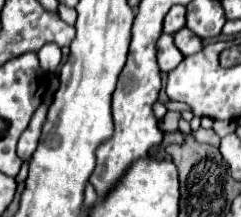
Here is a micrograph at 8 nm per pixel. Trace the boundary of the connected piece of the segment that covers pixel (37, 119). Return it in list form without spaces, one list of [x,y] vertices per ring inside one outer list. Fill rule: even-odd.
[[[42,104],[34,118],[30,120],[30,126],[26,128],[26,132],[20,136],[20,142],[18,142],[18,156],[22,158],[22,162],[28,162],[30,156],[34,154],[36,150],[36,144],[40,140],[40,128],[42,128],[42,122],[44,122],[44,116],[46,116],[46,110],[48,110],[48,104]]]

